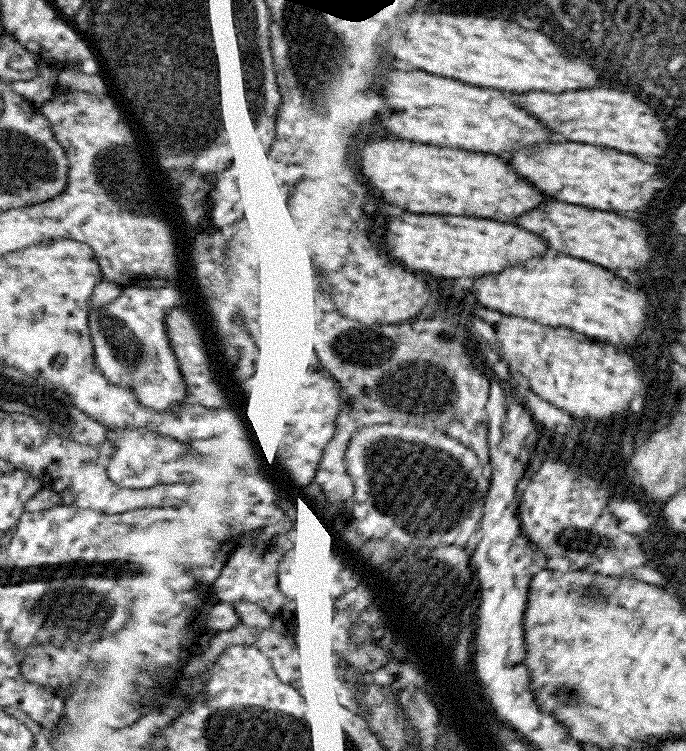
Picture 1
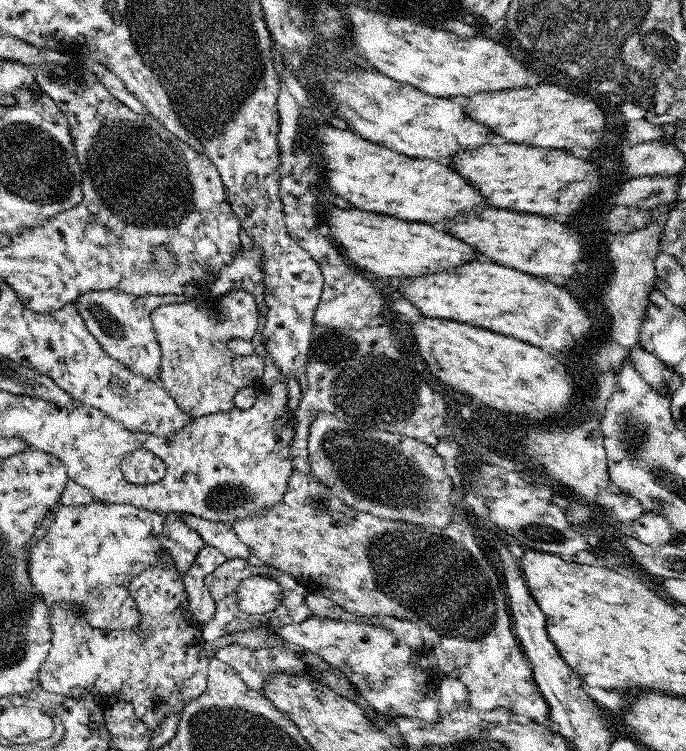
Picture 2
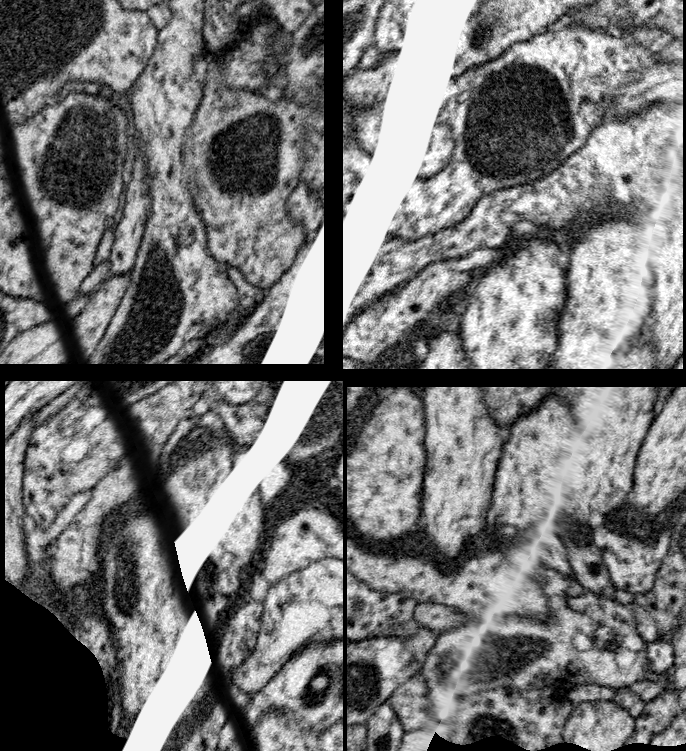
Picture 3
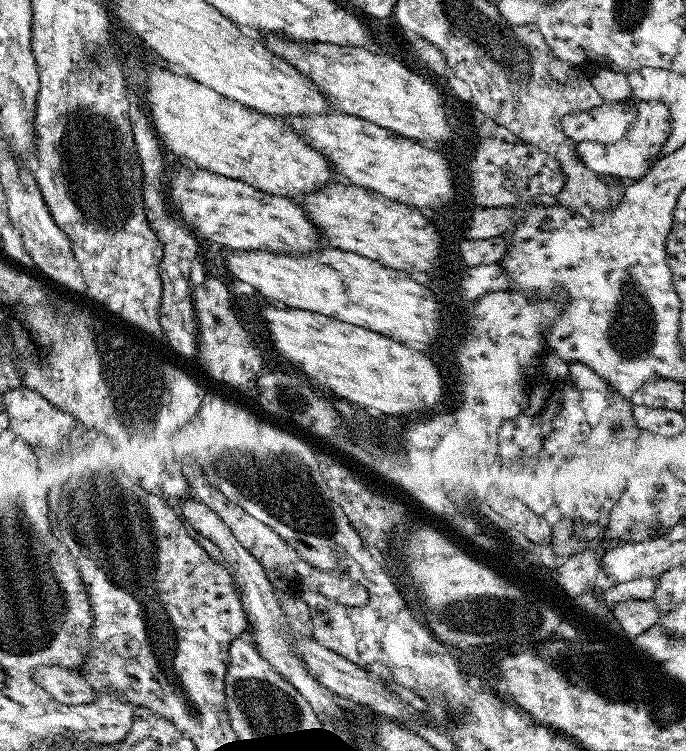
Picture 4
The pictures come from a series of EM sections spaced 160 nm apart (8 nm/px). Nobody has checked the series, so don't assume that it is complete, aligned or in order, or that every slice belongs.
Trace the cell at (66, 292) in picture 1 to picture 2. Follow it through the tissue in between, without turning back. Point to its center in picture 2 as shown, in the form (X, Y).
(61, 345)

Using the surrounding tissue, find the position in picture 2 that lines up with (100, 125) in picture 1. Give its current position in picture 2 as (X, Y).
(110, 122)

